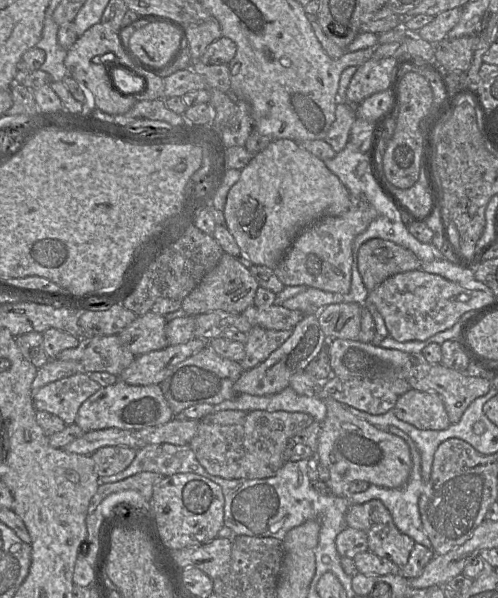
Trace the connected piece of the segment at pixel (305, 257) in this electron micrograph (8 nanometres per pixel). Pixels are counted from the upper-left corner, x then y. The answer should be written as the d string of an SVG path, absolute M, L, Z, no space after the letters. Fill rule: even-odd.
M351 196L351 206L347 211L321 218L304 228L274 268L274 273L285 286L306 285L327 292L348 293L352 276L352 244L377 217L378 212L373 205Z

